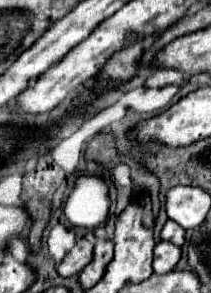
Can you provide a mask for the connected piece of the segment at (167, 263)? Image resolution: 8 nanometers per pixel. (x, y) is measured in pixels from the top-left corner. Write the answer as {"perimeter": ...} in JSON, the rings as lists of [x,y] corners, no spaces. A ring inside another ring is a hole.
{"perimeter":[[[160,242],[156,248],[154,248],[154,272],[160,272],[160,274],[166,274],[170,272],[180,260],[180,248],[174,246],[172,242]]]}

